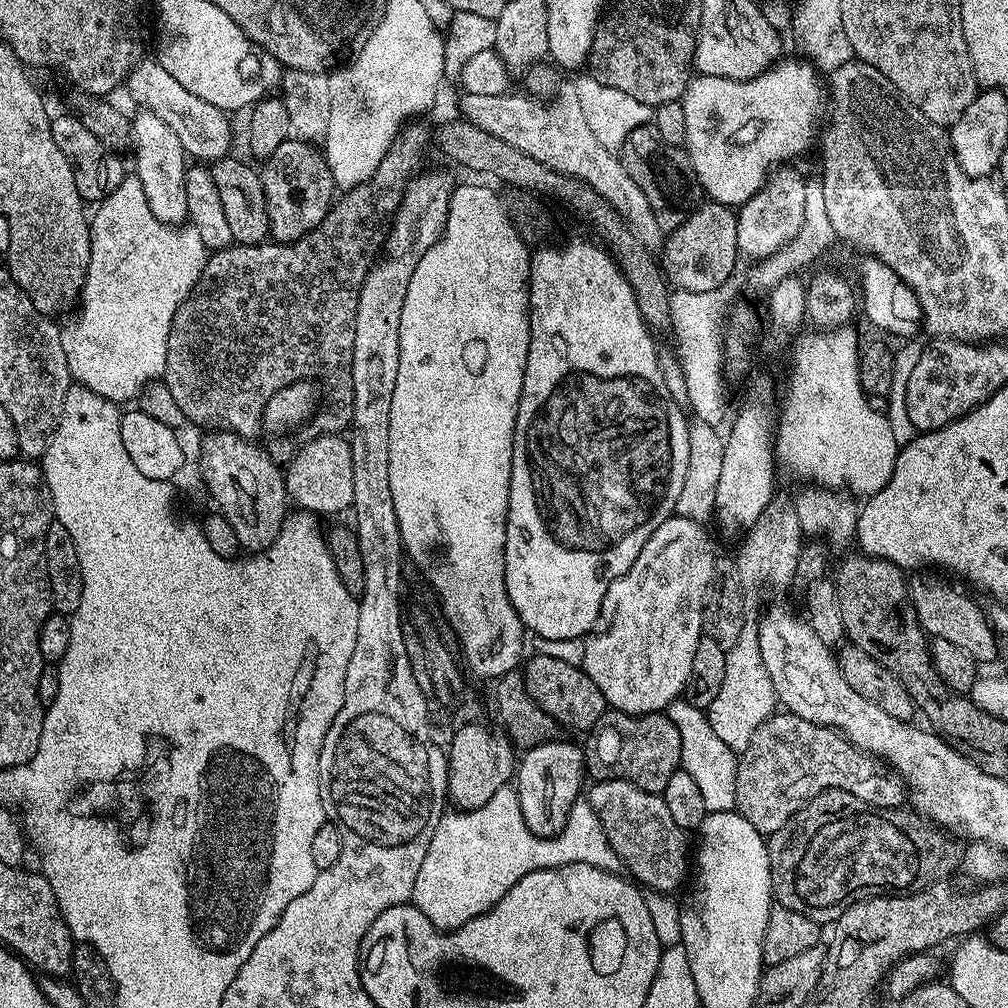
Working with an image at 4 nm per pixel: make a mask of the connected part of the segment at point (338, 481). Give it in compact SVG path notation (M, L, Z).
M316 434L304 449L297 451L283 469L289 501L317 517L348 512L354 502L354 466L350 463L350 446L340 434Z

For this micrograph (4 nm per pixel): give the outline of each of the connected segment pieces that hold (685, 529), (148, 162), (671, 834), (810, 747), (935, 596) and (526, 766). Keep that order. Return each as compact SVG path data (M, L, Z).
M675 514L669 516L666 522L662 522L662 526L658 526L658 530L654 530L654 534L650 534L646 546L642 546L642 554L638 554L638 558L634 558L634 566L630 566L630 570L626 570L626 574L622 574L618 578L614 578L614 582L610 582L610 590L606 590L606 598L602 598L600 616L596 619L595 629L584 640L584 662L582 665L590 682L594 682L594 686L598 686L598 690L602 690L604 703L609 709L625 712L631 716L649 716L651 712L663 713L674 701L681 699L691 676L694 652L704 630L704 606L716 576L718 549L712 545L712 540L708 537L706 529L704 524L694 522L690 518L682 518Z
M140 110L137 113L137 116L131 117L130 152L136 155L134 175L142 182L146 202L150 206L150 210L154 210L156 217L164 224L183 225L188 220L184 175L189 165L186 163L186 153L182 142L178 142L178 134L174 134L170 130L170 126L166 126L166 122L162 122L162 118L158 118L158 114L147 110Z
M601 780L591 785L593 788L586 792L588 805L598 814L602 826L606 830L606 838L618 854L621 865L626 869L627 875L631 877L637 885L651 890L656 894L672 894L675 888L684 880L684 875L690 872L690 848L688 852L688 840L685 829L674 822L674 817L670 814L670 809L666 807L663 795L647 792L638 786L634 786L625 780Z
M787 710L777 711L771 715L768 720L762 722L757 729L754 730L754 734L750 738L750 742L744 747L743 752L739 753L738 763L736 766L736 807L735 811L742 814L742 818L746 818L746 822L750 822L750 826L754 826L758 831L771 834L781 828L783 824L789 820L797 812L798 809L804 808L812 801L815 796L822 794L823 792L831 789L840 789L843 792L849 792L854 798L862 798L862 802L866 802L870 807L877 810L896 810L901 807L900 804L905 803L906 789L904 786L904 779L902 779L894 769L888 767L883 760L871 756L868 752L862 752L859 748L856 748L848 741L841 732L836 731L834 728L827 728L821 724L815 724L814 722L806 722L806 718L798 718L793 712Z
M914 570L906 578L911 602L915 606L915 613L918 614L919 624L922 625L925 635L961 647L978 664L994 661L1000 650L999 637L989 623L985 609L980 608L966 595L952 589L946 582L926 584L928 574L924 570Z
M562 739L527 749L517 763L514 777L516 796L527 829L537 837L552 837L560 833L568 823L569 810L583 791L584 780L584 751L578 744Z

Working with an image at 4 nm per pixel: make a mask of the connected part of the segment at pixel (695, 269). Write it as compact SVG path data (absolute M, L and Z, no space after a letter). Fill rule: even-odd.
M701 203L674 231L667 233L662 249L662 271L677 289L708 291L720 287L738 268L738 222L727 204Z

